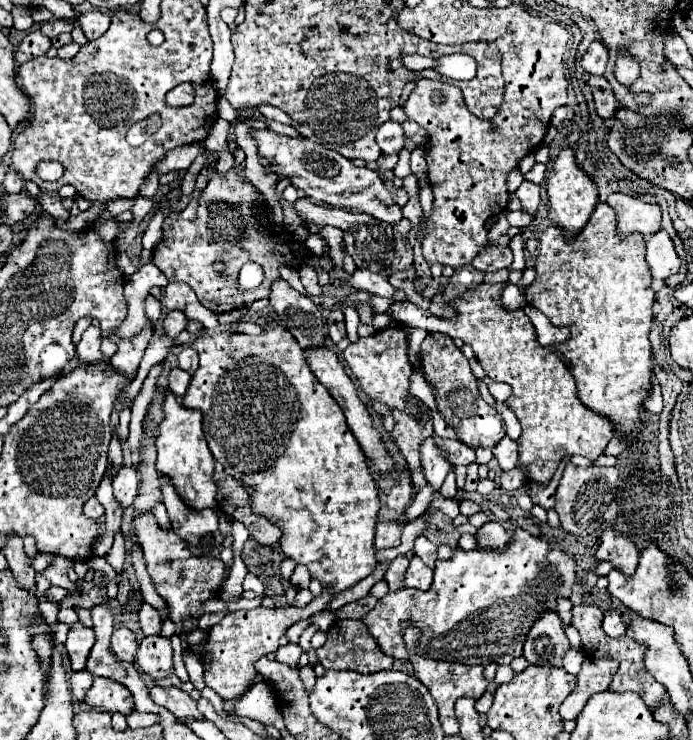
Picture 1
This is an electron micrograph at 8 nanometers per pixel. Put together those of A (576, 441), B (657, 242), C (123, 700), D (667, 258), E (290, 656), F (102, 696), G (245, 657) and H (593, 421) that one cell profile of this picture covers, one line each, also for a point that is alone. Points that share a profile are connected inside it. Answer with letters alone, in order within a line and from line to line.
A H
B D
C F
E
G

